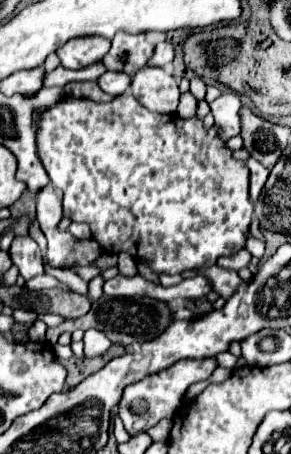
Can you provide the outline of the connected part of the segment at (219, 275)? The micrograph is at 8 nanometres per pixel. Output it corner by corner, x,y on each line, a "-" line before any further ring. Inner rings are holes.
210,266
208,270
200,270
204,272
214,286
214,292
218,292
222,298
230,298
230,294
236,292
236,288
244,282
236,270
224,270
220,266

